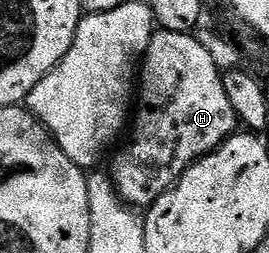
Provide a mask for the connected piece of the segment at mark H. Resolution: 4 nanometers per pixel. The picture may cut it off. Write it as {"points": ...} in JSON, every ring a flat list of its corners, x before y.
{"points":[[159,29,152,36,152,40,146,49,146,57,140,63,140,85,136,90,136,109,132,114,132,129,129,131,128,137,125,139,126,147,119,152,114,158,114,163,108,169,108,177,114,183,114,189,118,191,123,202,131,208,148,208,160,196,164,196,164,192,168,192,180,180,180,176,194,162,200,161,204,156,208,156,219,146,227,142,234,134,239,133,240,123,236,112,232,112,232,104,228,101,228,92,224,92,224,84,222,83,223,71,212,60,212,56,208,52,208,48,204,48,204,44,195,37,194,34,181,34,180,32,168,32]]}

